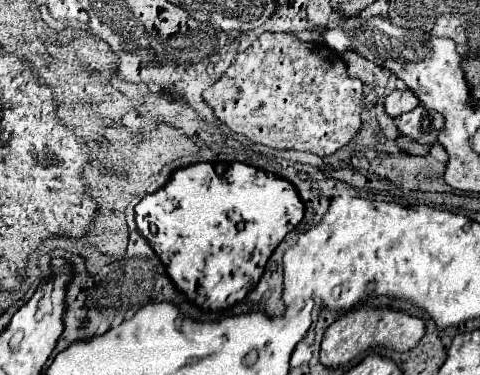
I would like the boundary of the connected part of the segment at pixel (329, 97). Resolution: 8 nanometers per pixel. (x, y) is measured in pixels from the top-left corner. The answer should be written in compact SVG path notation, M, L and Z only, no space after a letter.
M263 33L247 51L235 57L231 67L213 87L203 91L203 99L213 109L215 117L233 133L273 149L309 151L319 157L327 157L345 147L361 127L359 113L363 83L347 75L345 63L337 51L319 43L301 41L293 33Z

